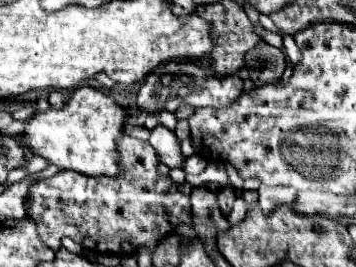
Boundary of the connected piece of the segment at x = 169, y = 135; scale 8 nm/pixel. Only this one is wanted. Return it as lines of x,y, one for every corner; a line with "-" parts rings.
157,125
151,131
151,139
149,139
151,147
155,147
157,157
161,163
165,163
167,167
179,167
183,161
181,149
179,149
179,141
175,139
175,133
163,125

